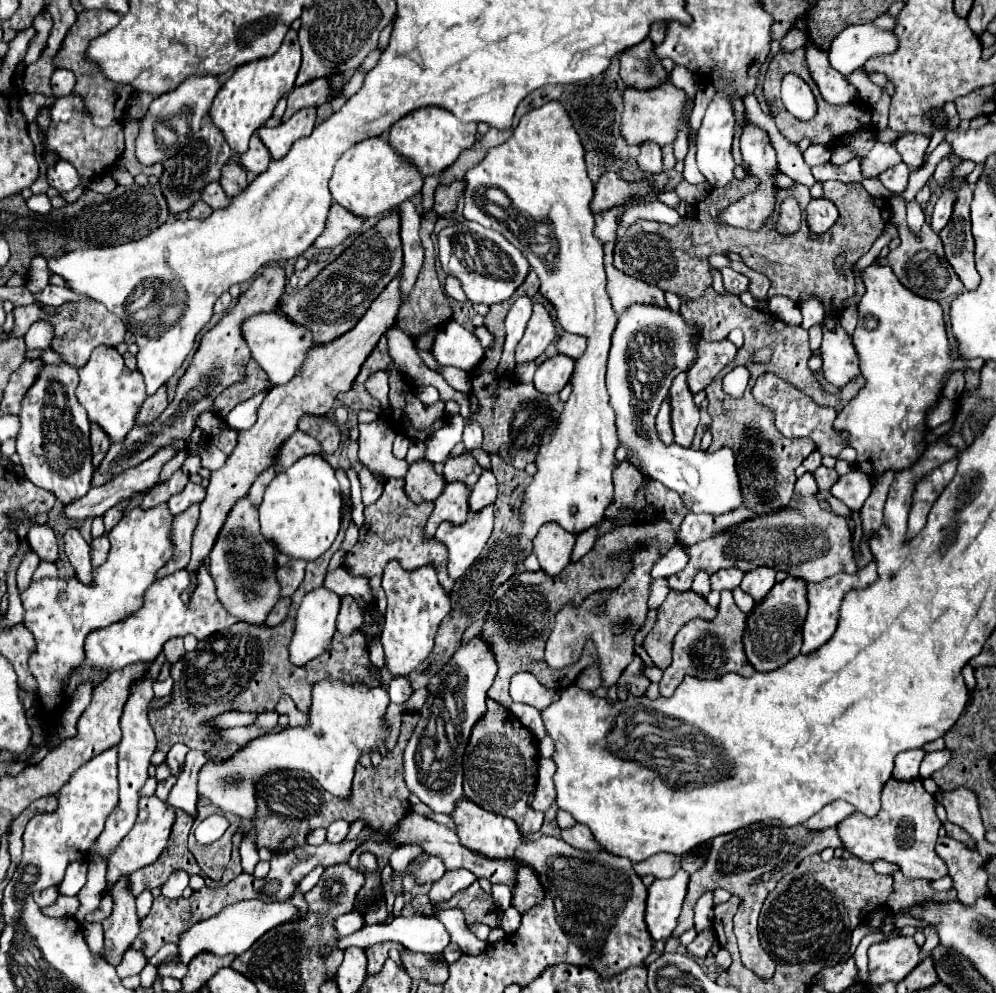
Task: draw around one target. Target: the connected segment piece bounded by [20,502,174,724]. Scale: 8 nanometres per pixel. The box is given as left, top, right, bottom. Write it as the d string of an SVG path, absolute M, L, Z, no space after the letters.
M158 504L156 508L132 508L128 512L124 512L124 518L110 530L108 538L110 538L110 554L106 564L102 564L100 568L94 568L94 586L86 588L80 580L50 580L44 578L40 582L32 582L30 588L26 592L20 594L22 604L26 608L26 618L24 618L24 626L34 634L36 638L36 654L30 656L28 664L30 664L30 672L36 676L38 682L38 690L40 690L40 704L42 704L42 720L44 722L52 722L54 714L58 714L58 708L62 706L60 694L64 690L64 684L70 676L70 670L80 666L84 660L84 640L88 636L88 632L96 630L96 628L104 628L116 620L122 620L124 616L136 612L140 608L140 604L144 602L144 592L156 582L156 572L172 558L174 552L174 544L172 544L172 512L168 512L168 504Z

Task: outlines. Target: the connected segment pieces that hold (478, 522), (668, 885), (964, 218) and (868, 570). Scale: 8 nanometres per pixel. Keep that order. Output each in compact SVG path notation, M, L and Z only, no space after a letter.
M490 504L476 512L464 524L440 524L434 538L448 546L448 574L456 580L480 556L494 528L494 510Z
M680 870L672 878L654 880L654 884L648 888L646 924L654 938L672 936L678 924L678 916L682 912L686 886L688 886L688 872Z
M962 178L956 190L956 204L954 214L948 226L940 232L944 242L946 258L952 264L954 272L960 276L966 290L976 288L980 276L974 268L974 238L970 232L970 202L972 202L972 188Z
M870 564L866 568L862 568L856 574L836 574L830 576L828 580L822 580L818 584L810 582L808 584L808 602L810 602L810 610L804 622L804 644L802 644L802 654L810 654L816 648L824 646L830 638L832 632L836 632L836 624L838 624L838 616L840 616L840 604L842 604L842 596L846 596L846 592L852 592L856 588L866 588L868 584L878 580L878 572L876 572L876 564Z

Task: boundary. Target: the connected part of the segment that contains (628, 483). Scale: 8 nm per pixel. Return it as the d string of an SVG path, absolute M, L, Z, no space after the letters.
M630 462L620 463L613 471L614 502L608 506L606 516L616 518L618 510L634 504L634 492L644 484L644 476Z

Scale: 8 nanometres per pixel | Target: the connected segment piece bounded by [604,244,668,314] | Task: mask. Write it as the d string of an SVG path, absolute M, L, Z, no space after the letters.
M606 244L606 274L608 274L608 294L614 306L616 314L622 314L628 304L658 304L660 308L668 308L664 300L664 290L646 284L638 278L626 276L624 272L618 272L612 264L612 254L614 254L614 244Z

